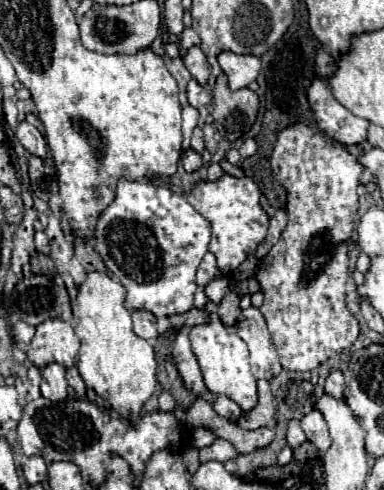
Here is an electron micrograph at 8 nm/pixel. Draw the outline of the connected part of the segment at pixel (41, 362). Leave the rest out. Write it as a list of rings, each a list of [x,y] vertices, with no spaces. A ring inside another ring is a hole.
[[[48,319],[36,327],[36,335],[28,345],[28,359],[38,367],[50,365],[52,361],[70,369],[76,363],[78,355],[78,339],[74,329],[62,319]]]

